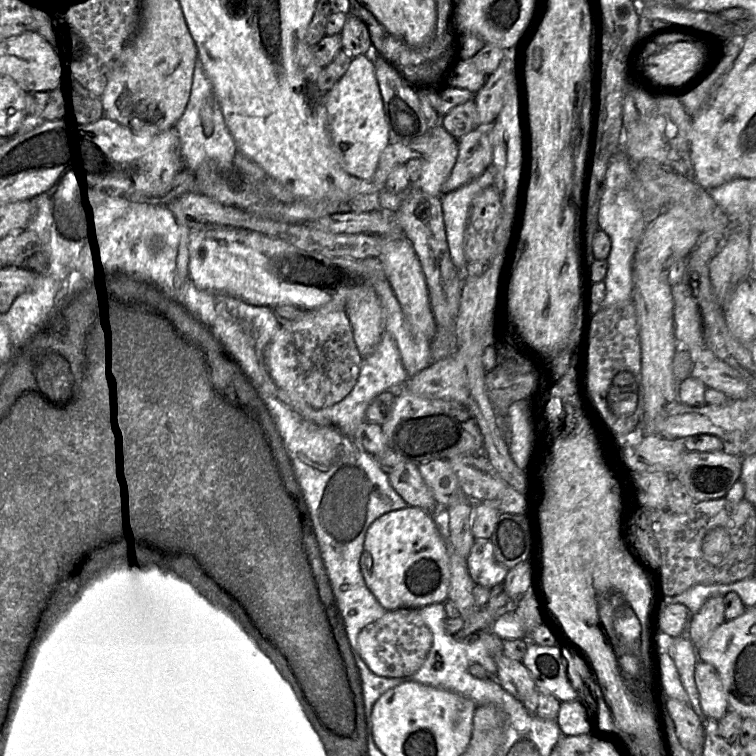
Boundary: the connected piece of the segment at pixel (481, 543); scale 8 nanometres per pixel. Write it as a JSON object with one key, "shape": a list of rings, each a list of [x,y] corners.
{"shape":[[[475,539],[467,558],[467,568],[475,584],[491,589],[503,583],[509,572],[496,560],[490,539]]]}

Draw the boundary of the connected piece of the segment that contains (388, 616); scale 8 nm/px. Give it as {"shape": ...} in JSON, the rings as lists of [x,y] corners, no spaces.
{"shape":[[[400,608],[385,613],[365,626],[357,638],[358,653],[368,668],[379,676],[400,678],[417,672],[432,646],[432,633],[419,608]]]}

